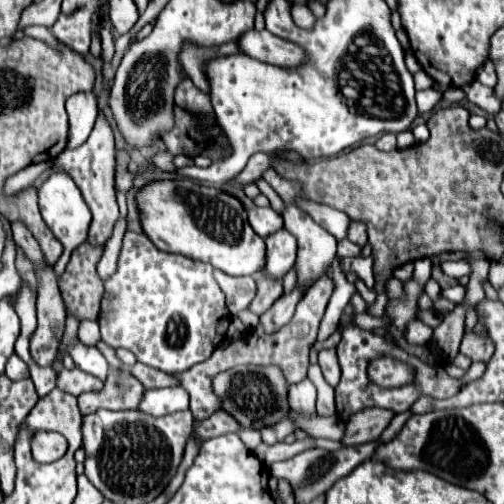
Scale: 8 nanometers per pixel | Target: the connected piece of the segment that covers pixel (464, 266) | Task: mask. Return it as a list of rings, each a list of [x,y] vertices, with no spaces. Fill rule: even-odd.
[[[457,261],[457,263],[447,263],[447,265],[441,265],[443,273],[447,273],[449,277],[455,277],[455,279],[461,279],[461,277],[467,277],[471,273],[471,265],[467,261]]]

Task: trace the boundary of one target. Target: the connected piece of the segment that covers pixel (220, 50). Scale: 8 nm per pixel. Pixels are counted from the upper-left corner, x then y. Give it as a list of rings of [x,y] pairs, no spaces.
[[[223,43],[223,45],[213,45],[213,47],[199,47],[199,45],[183,45],[181,51],[181,63],[187,69],[187,75],[191,77],[191,81],[195,81],[195,85],[199,85],[199,89],[203,89],[205,93],[209,93],[209,85],[205,81],[205,73],[203,73],[203,61],[215,59],[215,57],[223,57],[223,55],[233,55],[233,53],[241,53],[237,43]]]

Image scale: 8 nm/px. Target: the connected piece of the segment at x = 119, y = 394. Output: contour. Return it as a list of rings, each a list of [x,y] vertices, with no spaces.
[[[109,369],[109,381],[103,389],[79,395],[81,415],[95,413],[97,409],[137,409],[143,399],[145,387],[129,369]]]

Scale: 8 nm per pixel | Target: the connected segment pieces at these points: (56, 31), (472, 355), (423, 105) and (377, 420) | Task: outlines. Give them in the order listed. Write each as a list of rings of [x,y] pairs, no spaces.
[[[83,7],[71,15],[59,15],[57,23],[51,27],[51,33],[73,51],[85,55],[91,45],[91,9]]]
[[[467,333],[461,341],[461,353],[471,361],[489,361],[495,345],[489,337],[479,337],[475,333]]]
[[[437,89],[417,91],[417,109],[419,109],[419,113],[431,111],[439,101],[441,101],[441,93]]]
[[[367,407],[359,413],[355,413],[345,429],[343,443],[345,445],[361,445],[369,441],[377,441],[383,429],[391,423],[393,419],[391,409],[379,409],[379,407]]]

